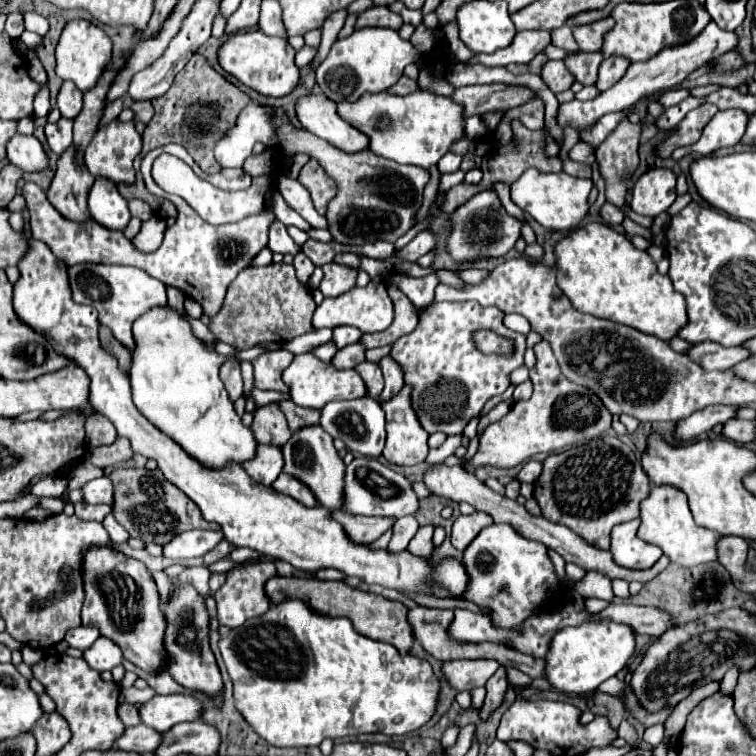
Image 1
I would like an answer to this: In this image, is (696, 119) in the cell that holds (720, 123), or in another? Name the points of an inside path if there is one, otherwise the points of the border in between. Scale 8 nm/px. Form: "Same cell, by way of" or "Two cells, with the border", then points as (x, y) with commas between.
Two cells, with the border (672, 157), (672, 153), (677, 148), (687, 147), (697, 142), (701, 137), (703, 128), (719, 111)

